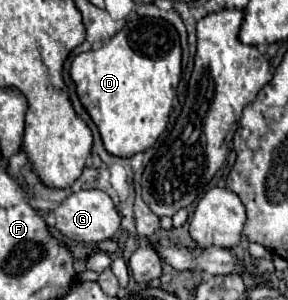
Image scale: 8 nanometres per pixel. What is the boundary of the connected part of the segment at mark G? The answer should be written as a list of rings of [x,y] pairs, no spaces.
[[[78,191],[68,195],[58,207],[54,207],[50,211],[50,215],[54,215],[56,223],[54,227],[72,241],[78,243],[100,243],[106,241],[110,237],[114,237],[114,233],[120,229],[120,215],[112,205],[112,199],[104,193],[104,191]]]

